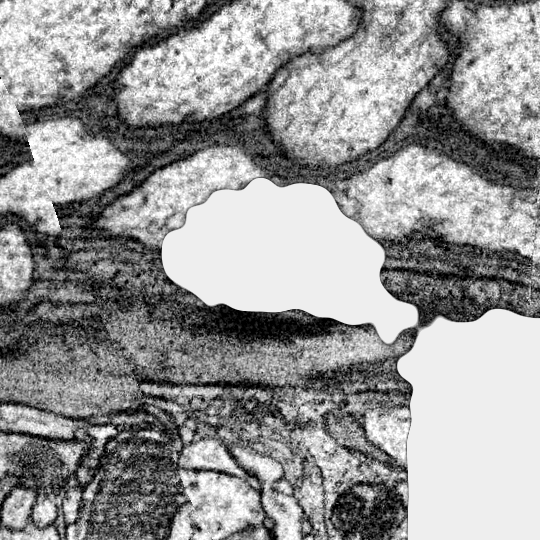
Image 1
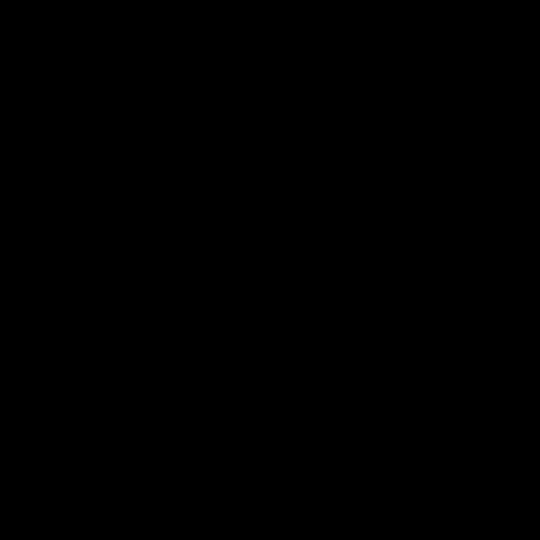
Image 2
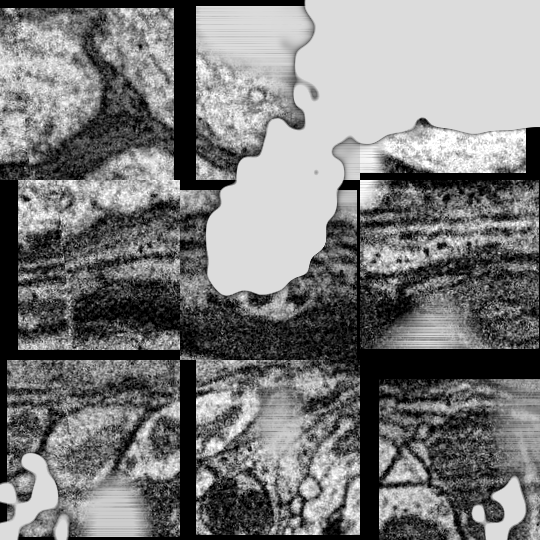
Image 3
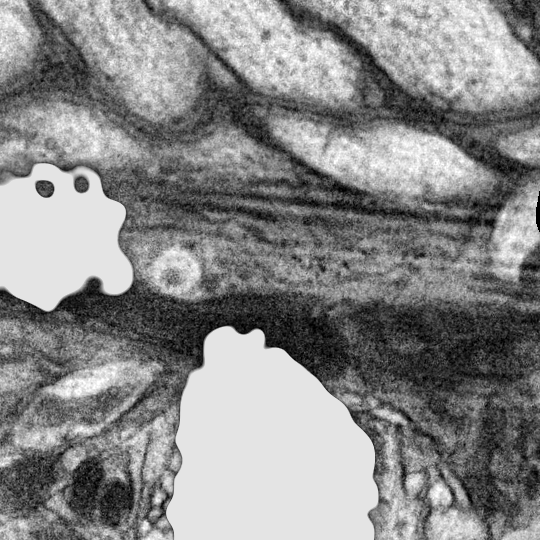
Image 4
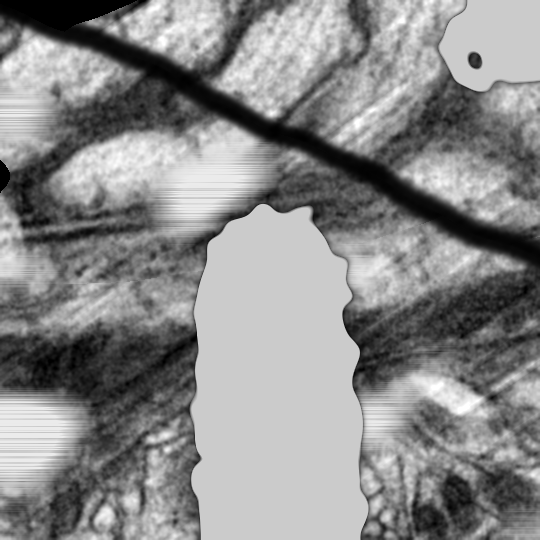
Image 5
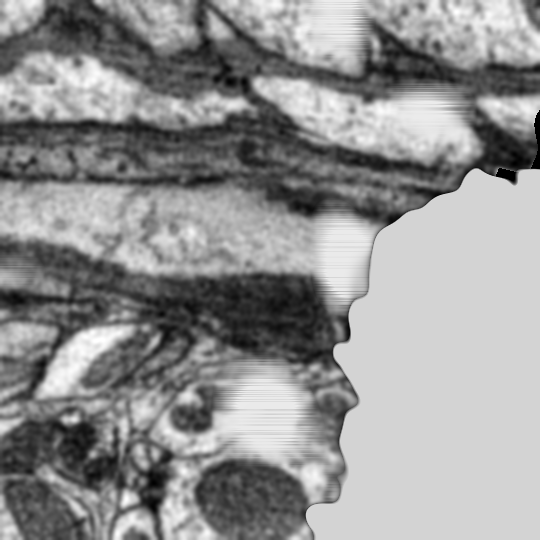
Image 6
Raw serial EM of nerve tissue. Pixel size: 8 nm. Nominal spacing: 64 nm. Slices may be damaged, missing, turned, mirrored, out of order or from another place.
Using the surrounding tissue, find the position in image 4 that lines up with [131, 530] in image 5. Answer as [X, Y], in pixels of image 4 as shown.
[413, 505]

